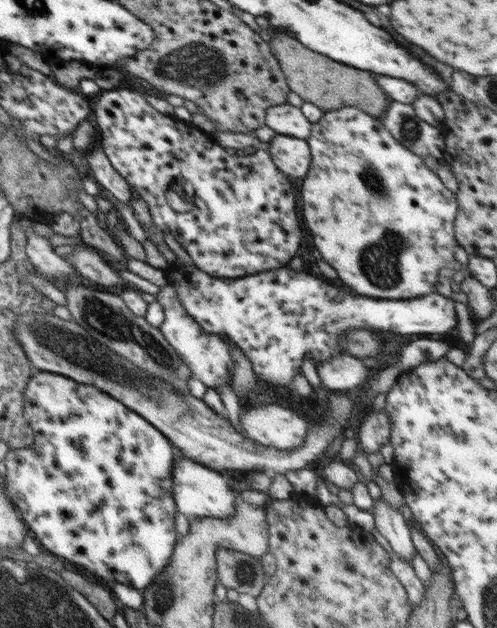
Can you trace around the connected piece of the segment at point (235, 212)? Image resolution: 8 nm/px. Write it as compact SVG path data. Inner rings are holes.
M120 86L100 93L99 100L93 108L93 115L96 128L99 130L99 144L112 167L147 203L154 225L167 234L173 234L197 268L213 278L234 279L264 270L274 271L286 266L295 256L301 244L297 198L291 182L275 166L270 154L265 150L258 148L255 153L244 156L229 155L222 146L214 142L211 135L197 129L192 123L161 114L139 92L121 90ZM177 178L183 178L197 188L193 190L193 194L199 196L199 202L195 202L193 206L199 206L199 210L203 210L201 214L205 214L207 218L219 218L219 220L191 220L197 216L193 210L175 212L169 204L163 204L167 202L165 192L169 190L165 186L169 186ZM167 208L173 210L171 214L175 216L189 214L185 220L189 222L185 224L189 228L173 228L177 226L177 220L165 220Z

